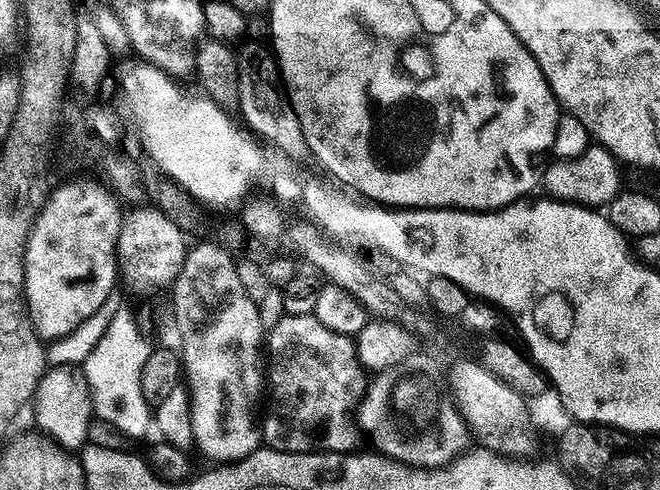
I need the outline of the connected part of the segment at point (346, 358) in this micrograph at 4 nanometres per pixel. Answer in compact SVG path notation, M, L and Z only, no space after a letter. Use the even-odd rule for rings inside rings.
M285 315L266 334L266 384L272 388L268 413L262 416L262 440L279 452L351 452L357 447L354 409L366 387L366 369L356 357L356 341L326 330L313 315Z

